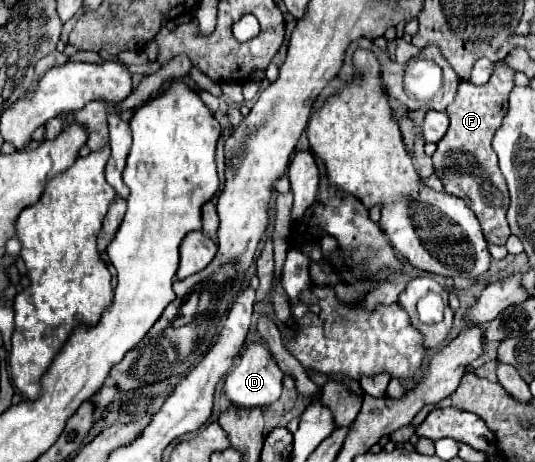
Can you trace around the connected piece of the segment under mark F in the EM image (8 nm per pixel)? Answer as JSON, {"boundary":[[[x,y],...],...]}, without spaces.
{"boundary":[[[498,62],[494,64],[492,78],[484,86],[462,82],[456,100],[446,108],[446,114],[450,118],[448,132],[438,142],[438,148],[432,156],[434,172],[444,182],[444,190],[448,194],[460,196],[462,200],[468,200],[466,204],[478,216],[486,240],[494,244],[504,244],[510,236],[506,222],[506,210],[510,202],[508,188],[498,168],[496,152],[492,150],[492,138],[502,126],[502,118],[508,112],[508,94],[514,88],[514,74],[516,72],[506,62]]]}

